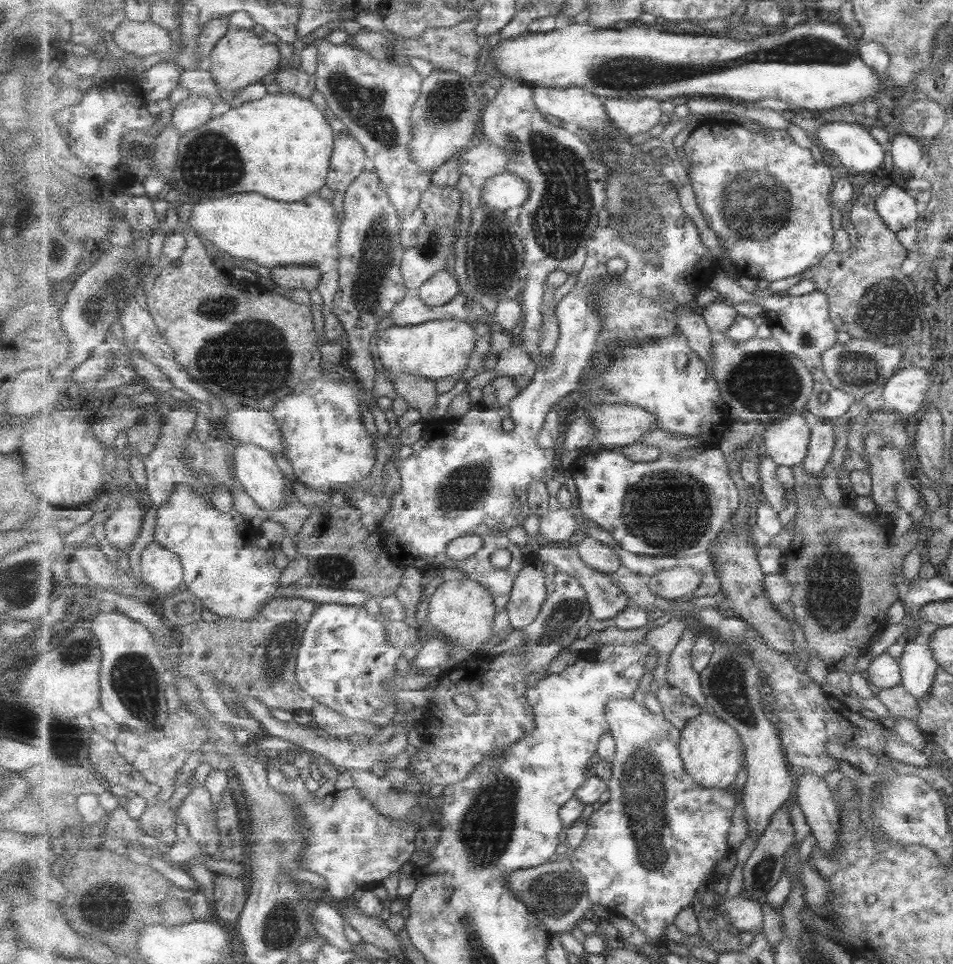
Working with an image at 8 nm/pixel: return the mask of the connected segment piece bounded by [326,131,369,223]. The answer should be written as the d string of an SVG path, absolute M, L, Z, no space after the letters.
M345 131L338 133L326 186L335 192L331 201L336 208L339 223L343 223L345 217L346 190L364 173L368 165L363 144Z

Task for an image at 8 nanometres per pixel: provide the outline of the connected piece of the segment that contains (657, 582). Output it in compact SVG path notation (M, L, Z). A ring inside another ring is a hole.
M681 564L650 577L653 594L667 600L693 594L699 586L701 586L701 573L693 567Z

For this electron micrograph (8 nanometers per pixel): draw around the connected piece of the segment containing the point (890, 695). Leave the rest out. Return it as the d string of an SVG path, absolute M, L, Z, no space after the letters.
M903 685L896 688L886 688L877 690L876 698L887 707L887 710L893 715L899 715L903 718L917 720L922 714L920 702Z

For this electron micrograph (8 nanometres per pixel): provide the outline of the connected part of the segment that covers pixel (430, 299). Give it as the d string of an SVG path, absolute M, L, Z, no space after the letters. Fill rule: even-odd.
M441 270L427 280L417 292L425 304L432 307L443 306L460 294L459 282L454 273Z

